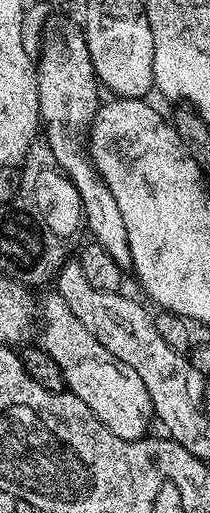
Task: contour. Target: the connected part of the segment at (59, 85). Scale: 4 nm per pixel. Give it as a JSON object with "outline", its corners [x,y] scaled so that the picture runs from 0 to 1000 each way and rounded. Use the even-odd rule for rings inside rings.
{"outline":[[[310,33],[276,41],[238,39],[214,53],[214,70],[195,74],[195,101],[167,125],[205,271],[243,287],[243,302],[262,302],[262,318],[281,318],[295,337],[371,372],[410,448],[419,442],[448,472],[490,481],[529,505],[548,505],[548,513],[586,520],[629,519],[605,435],[586,435],[567,396],[548,396],[548,380],[443,322],[414,288],[424,250],[471,211],[471,160],[414,99],[400,55]]]}

